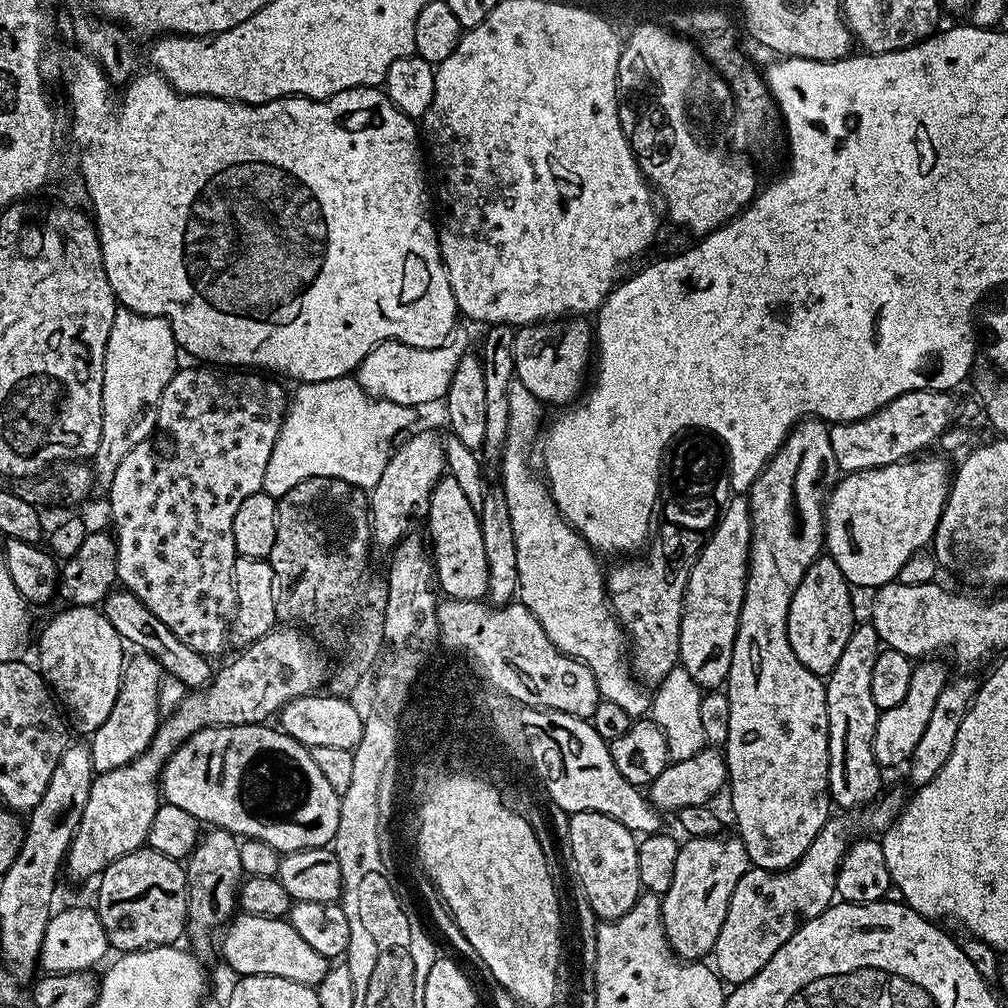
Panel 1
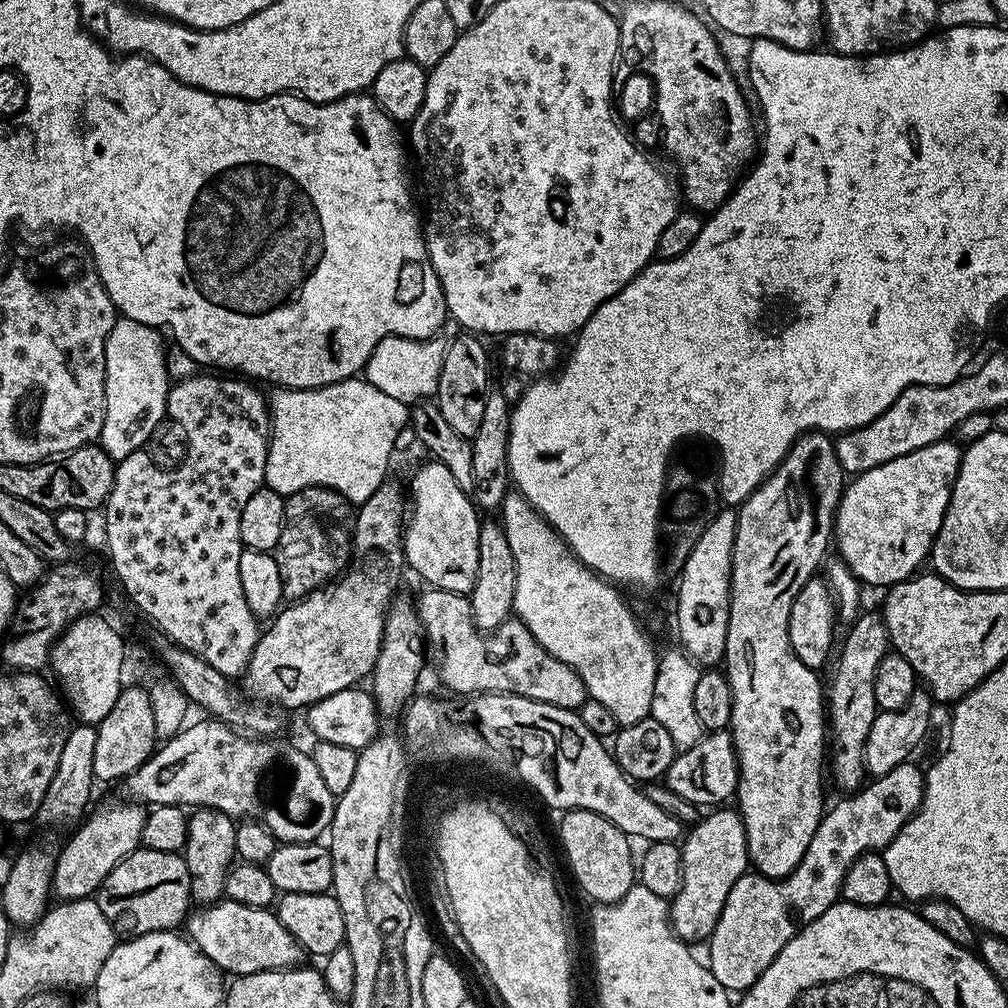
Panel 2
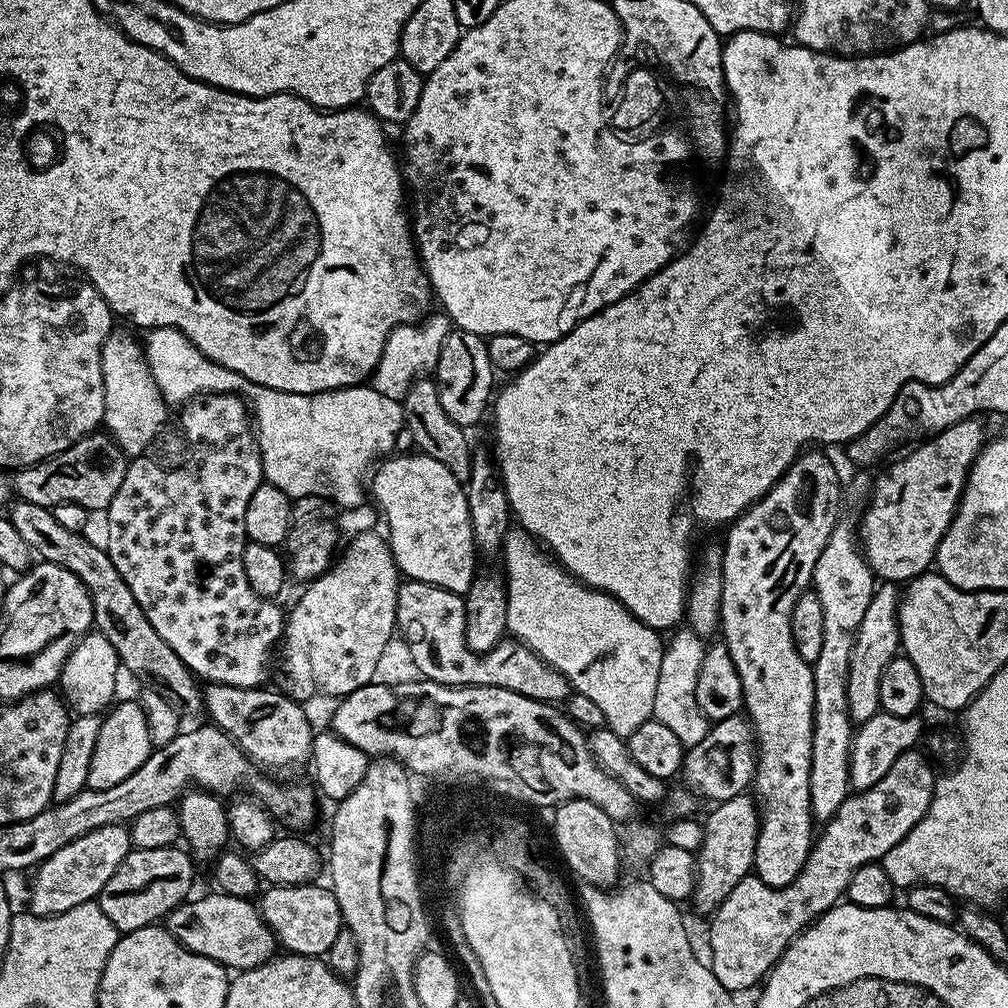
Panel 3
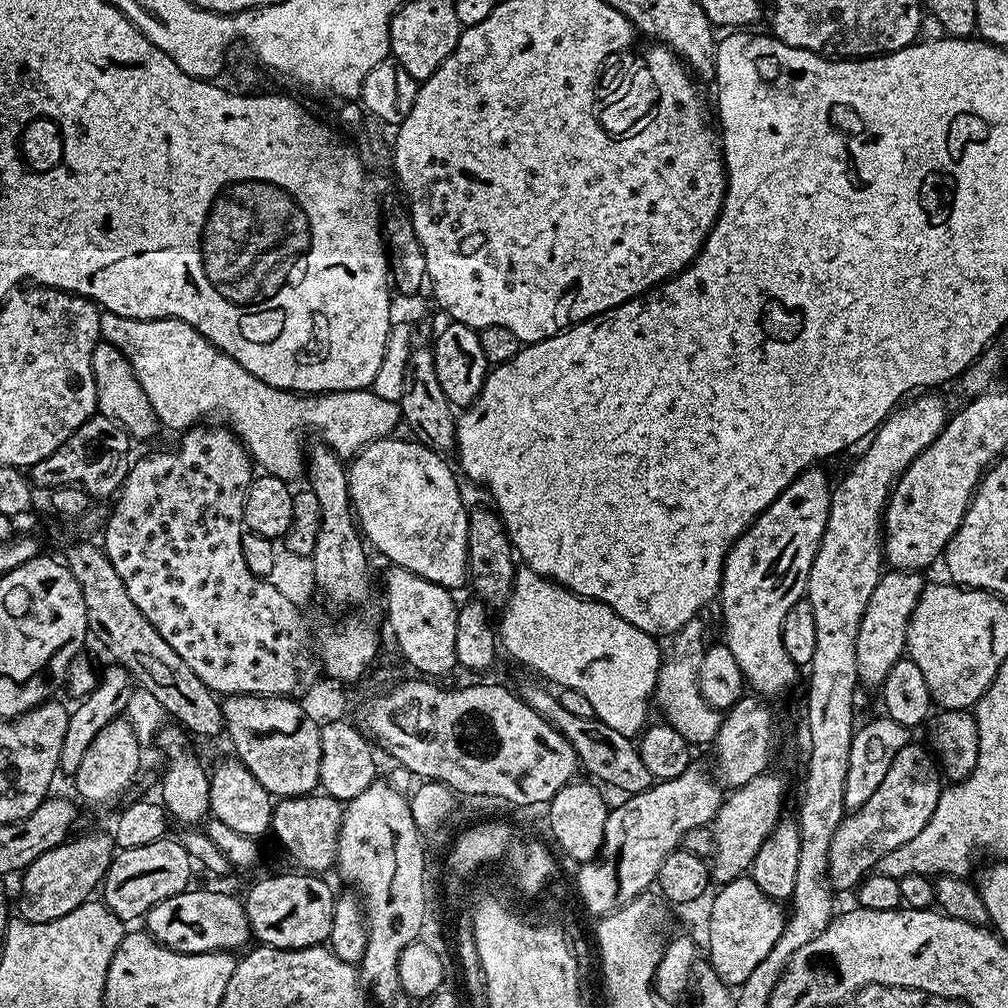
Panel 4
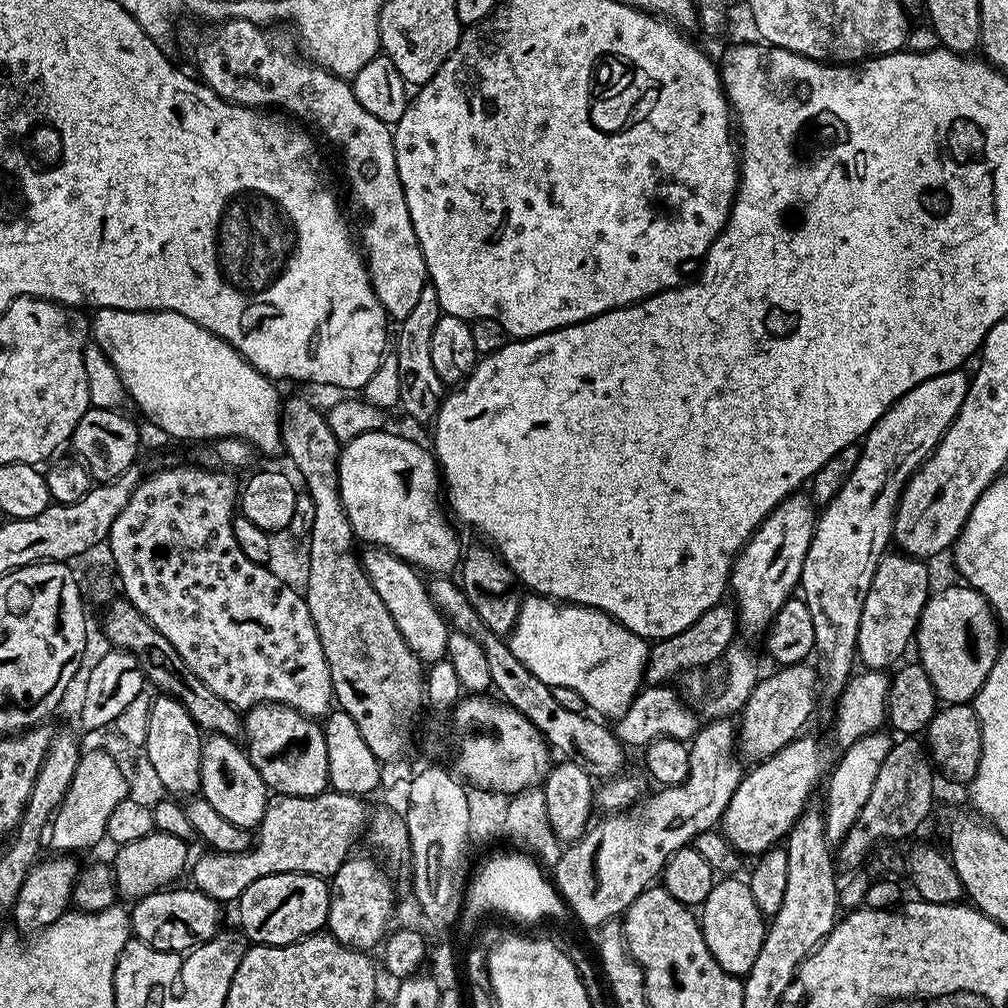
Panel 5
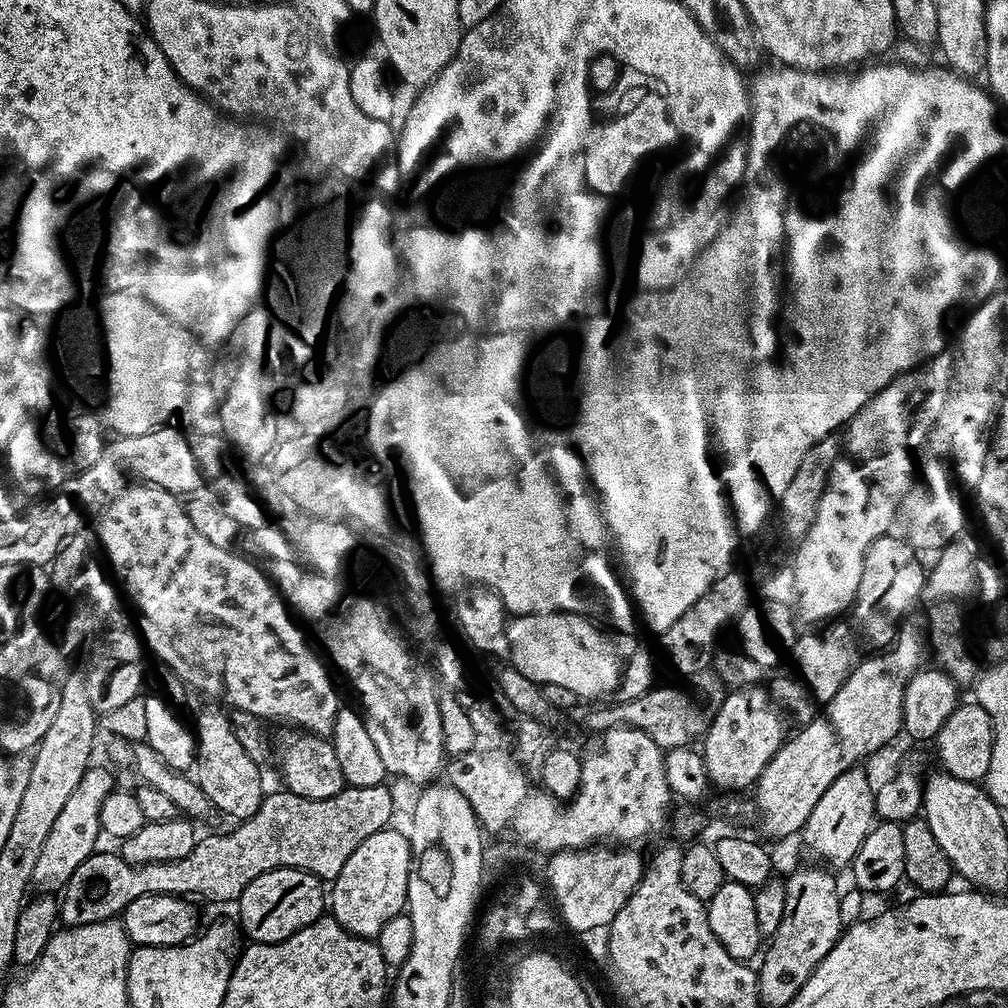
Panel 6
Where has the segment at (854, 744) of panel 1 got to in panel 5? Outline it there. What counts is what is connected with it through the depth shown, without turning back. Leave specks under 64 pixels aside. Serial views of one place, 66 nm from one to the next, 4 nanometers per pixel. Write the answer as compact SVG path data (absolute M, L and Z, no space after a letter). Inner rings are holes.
M899 550L889 551L878 562L878 570L874 574L874 582L870 582L870 594L866 594L866 602L862 606L862 622L858 622L856 654L859 663L865 669L888 670L893 666L899 665L905 659L905 657L903 658L904 651L907 648L909 651L910 645L913 643L920 615L930 595L928 568L924 564L927 563L923 559L907 555Z

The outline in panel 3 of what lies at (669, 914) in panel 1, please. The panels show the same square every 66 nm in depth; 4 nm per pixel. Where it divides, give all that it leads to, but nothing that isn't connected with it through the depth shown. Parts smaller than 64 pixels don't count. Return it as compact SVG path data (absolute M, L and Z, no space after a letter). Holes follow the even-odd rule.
M751 795L723 800L713 808L715 809L704 818L704 841L696 857L694 904L707 914L715 913L720 903L734 890L734 886L751 873L757 830L760 828L760 810Z

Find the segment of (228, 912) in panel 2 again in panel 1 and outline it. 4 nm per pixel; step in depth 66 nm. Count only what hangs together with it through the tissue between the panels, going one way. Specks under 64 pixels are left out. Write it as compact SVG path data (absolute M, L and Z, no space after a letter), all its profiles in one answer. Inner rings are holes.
M240 914L223 929L224 941L220 944L220 952L224 960L236 971L237 977L242 976L273 976L274 978L290 978L290 982L318 986L328 973L329 957L318 954L306 941L298 935L298 930L288 923L287 919L278 917L253 916Z

